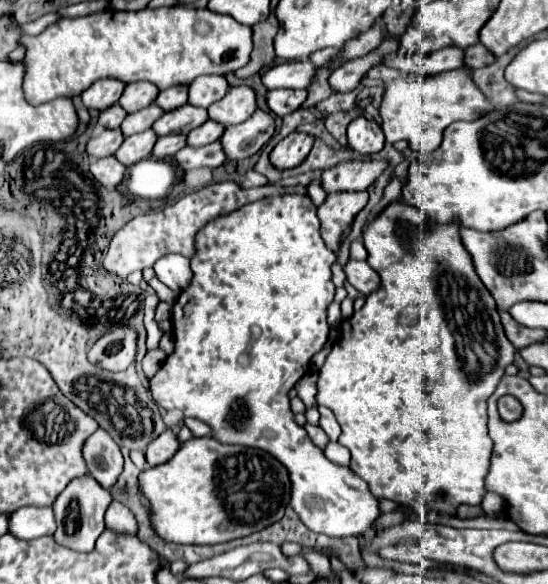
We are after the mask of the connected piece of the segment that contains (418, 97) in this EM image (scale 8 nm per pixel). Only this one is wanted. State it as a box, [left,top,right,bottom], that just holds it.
[380,65,494,153]

